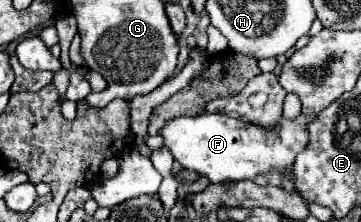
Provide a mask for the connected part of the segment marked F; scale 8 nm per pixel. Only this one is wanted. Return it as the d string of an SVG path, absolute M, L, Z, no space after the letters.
M199 114L169 120L159 134L163 136L163 144L171 150L173 160L187 170L207 176L211 182L253 180L257 174L265 174L269 170L283 174L287 166L293 166L295 156L307 144L307 124L311 120L315 120L315 116L299 114L297 120L283 118L277 130L263 130L225 114Z

